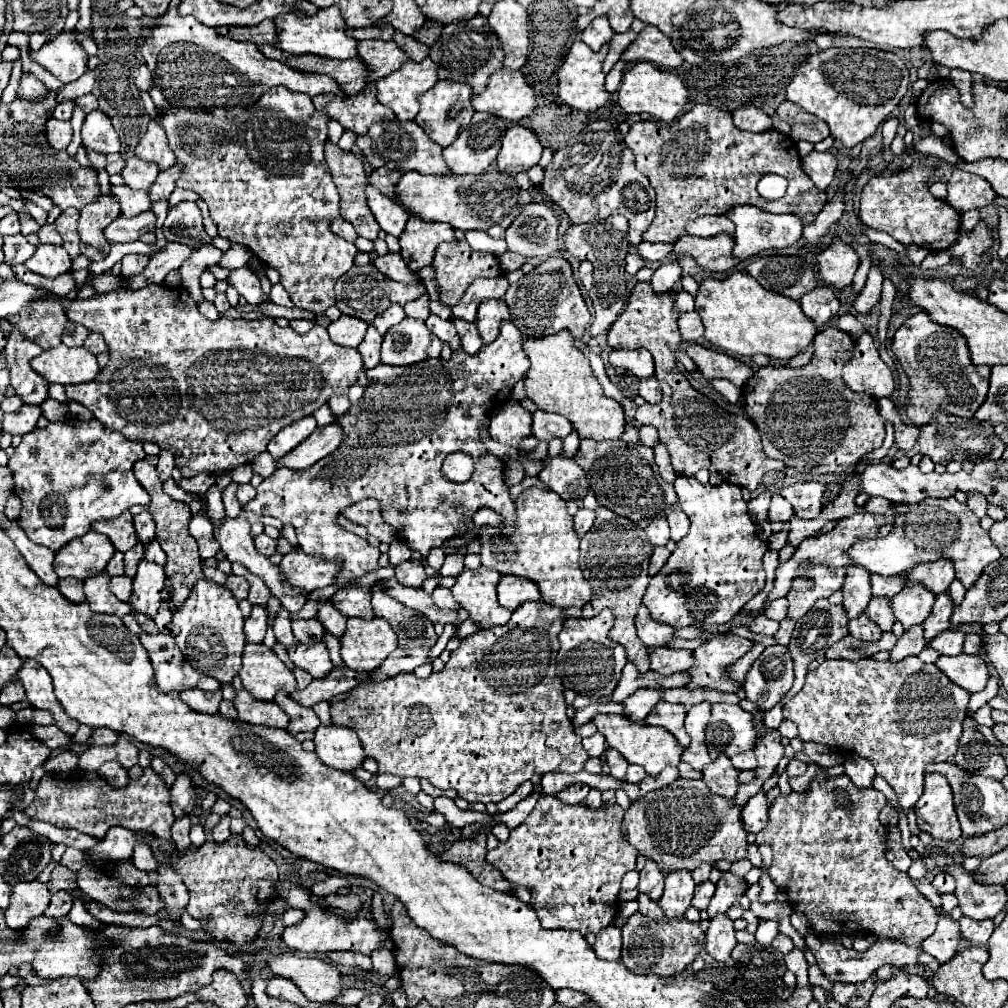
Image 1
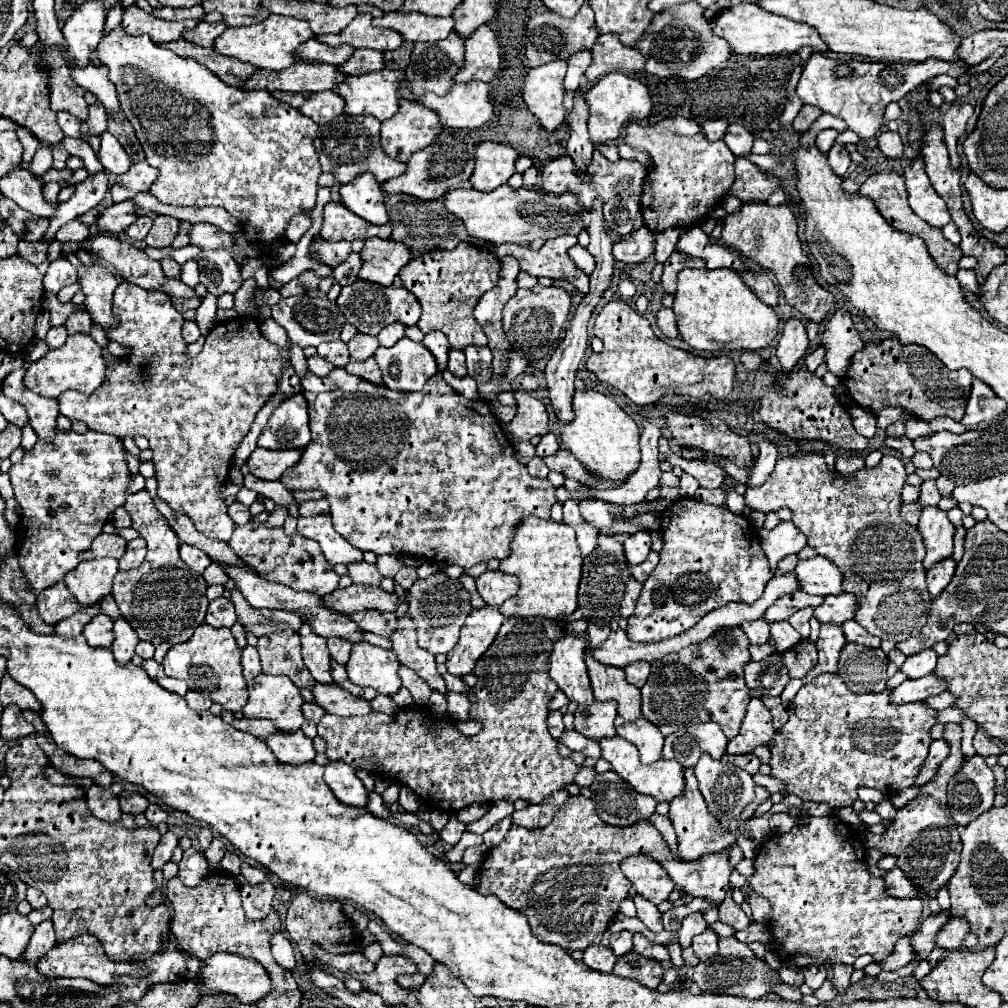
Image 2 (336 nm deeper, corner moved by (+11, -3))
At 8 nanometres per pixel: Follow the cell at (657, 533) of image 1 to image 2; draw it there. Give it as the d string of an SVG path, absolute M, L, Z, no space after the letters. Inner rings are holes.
M637 532L637 534L627 536L627 540L623 542L623 552L625 552L629 568L645 562L645 558L649 554L649 546L651 546L649 532Z

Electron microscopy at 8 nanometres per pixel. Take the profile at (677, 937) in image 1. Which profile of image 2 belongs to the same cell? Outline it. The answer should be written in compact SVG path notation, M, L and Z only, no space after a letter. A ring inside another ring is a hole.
M633 950L627 952L623 958L619 958L615 968L613 968L613 974L637 980L639 984L643 984L651 990L655 990L659 986L659 982L663 978L663 972L665 972L663 964L659 964L655 960L647 960Z

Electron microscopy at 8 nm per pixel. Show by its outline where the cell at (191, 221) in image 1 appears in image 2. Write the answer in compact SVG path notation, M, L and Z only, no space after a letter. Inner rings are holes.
M203 250L195 260L201 270L199 282L207 286L213 296L221 296L225 292L235 294L241 288L241 266L227 250Z

